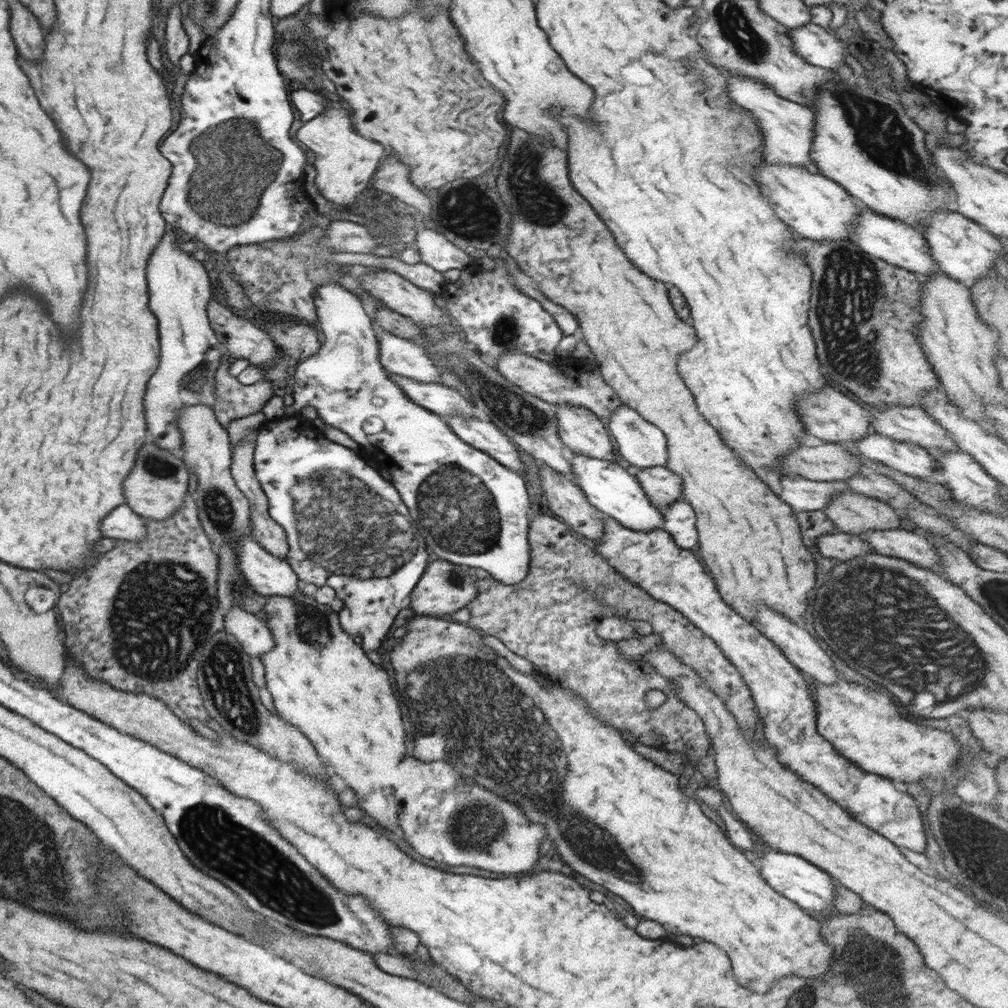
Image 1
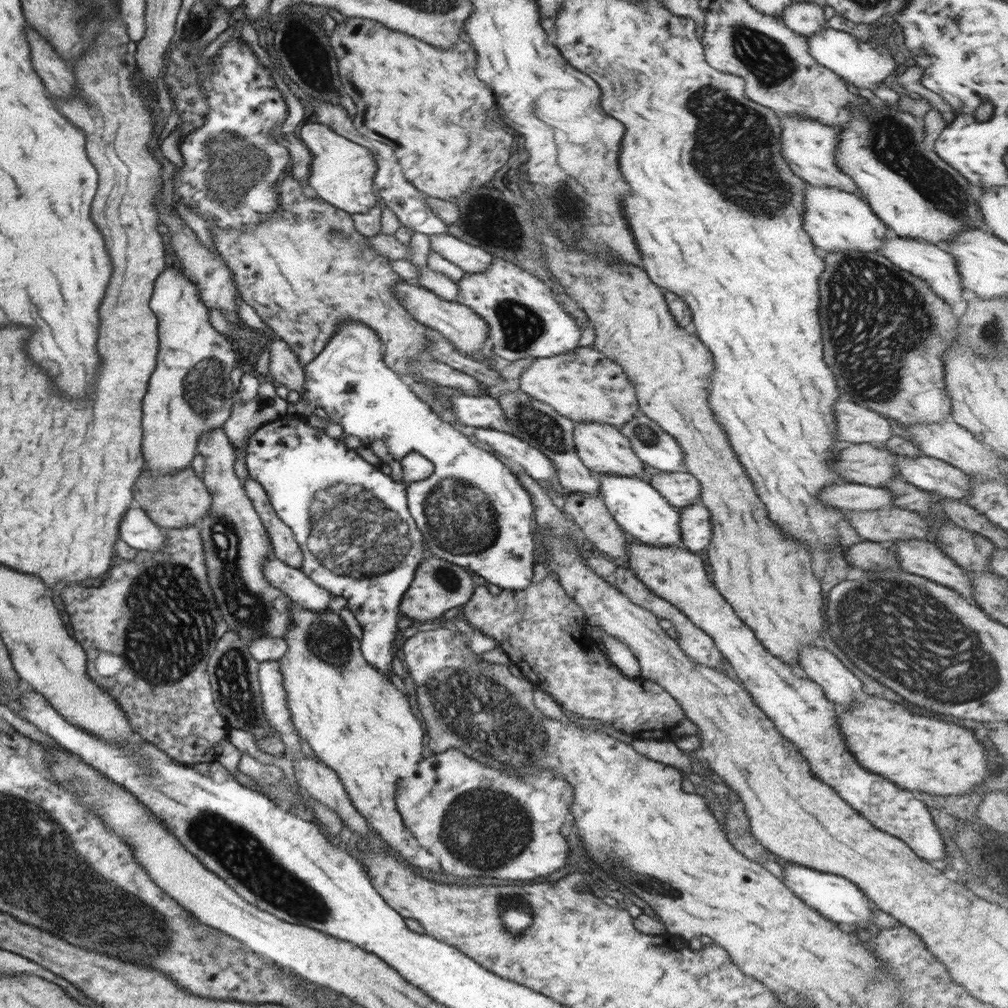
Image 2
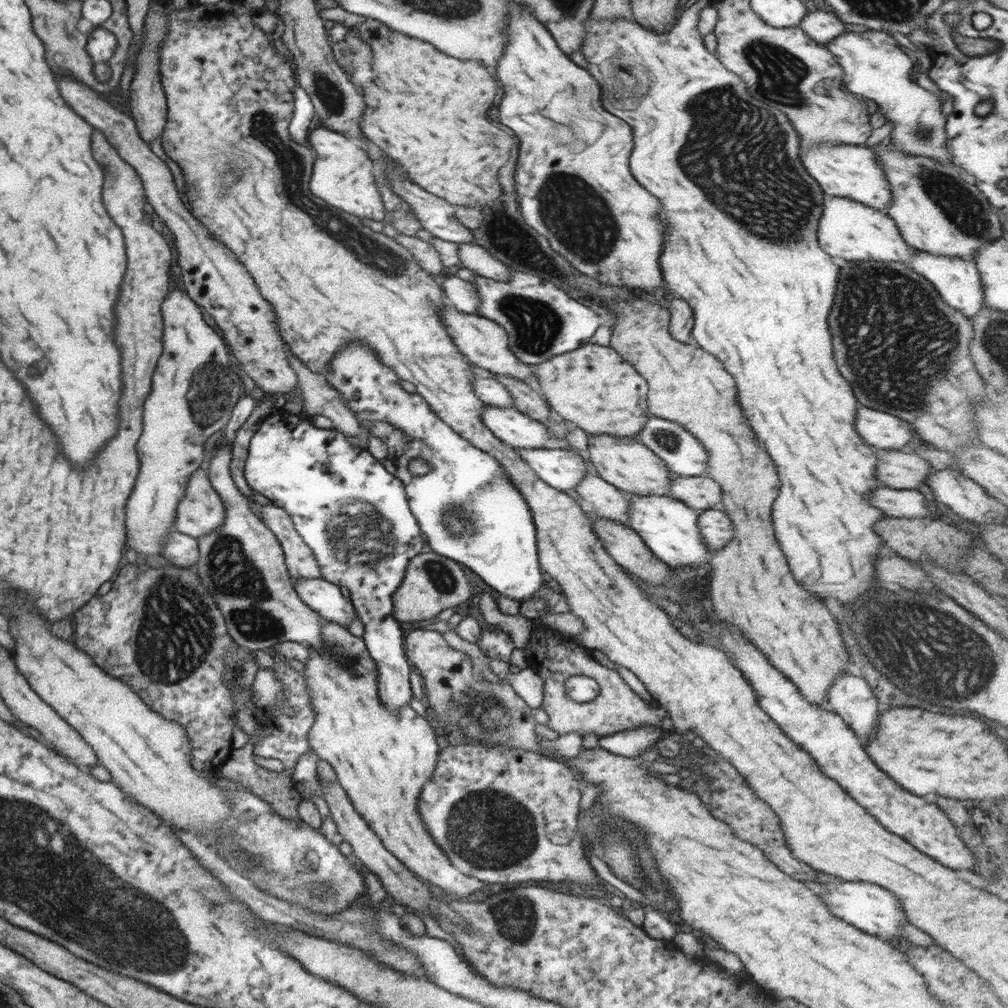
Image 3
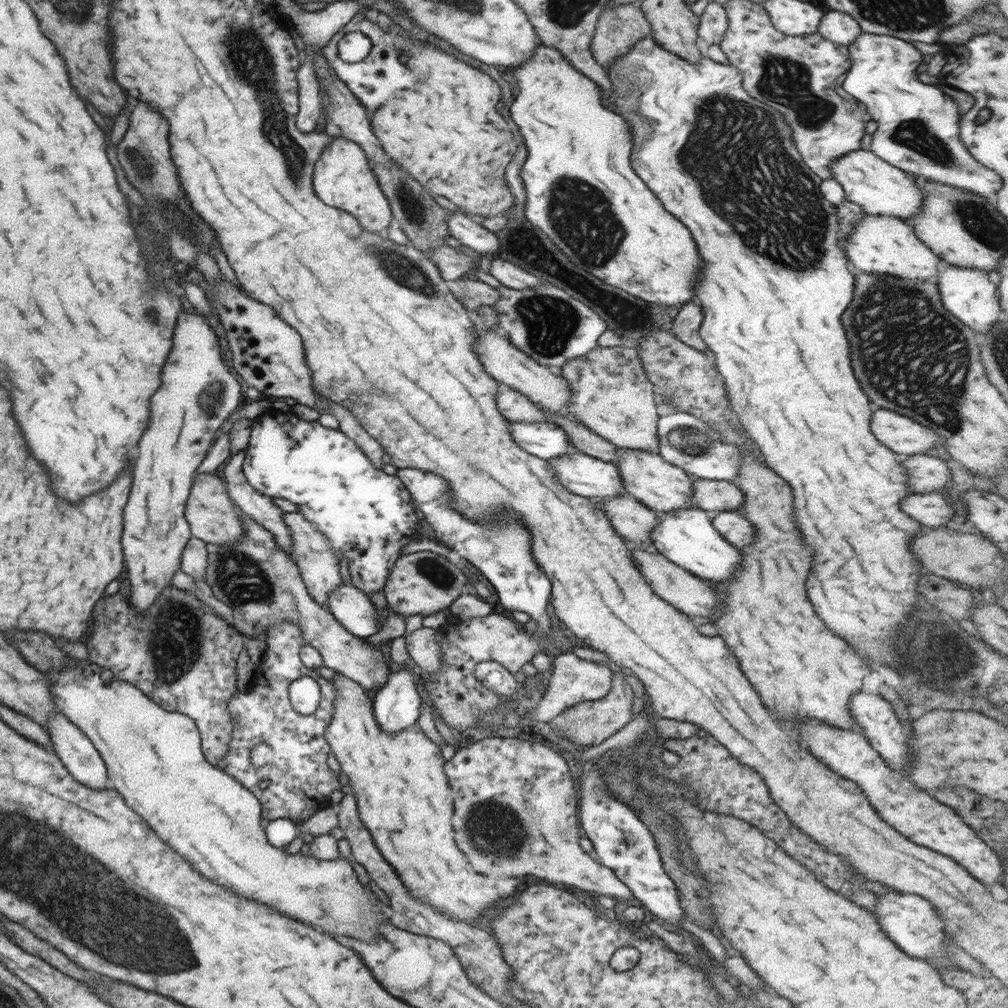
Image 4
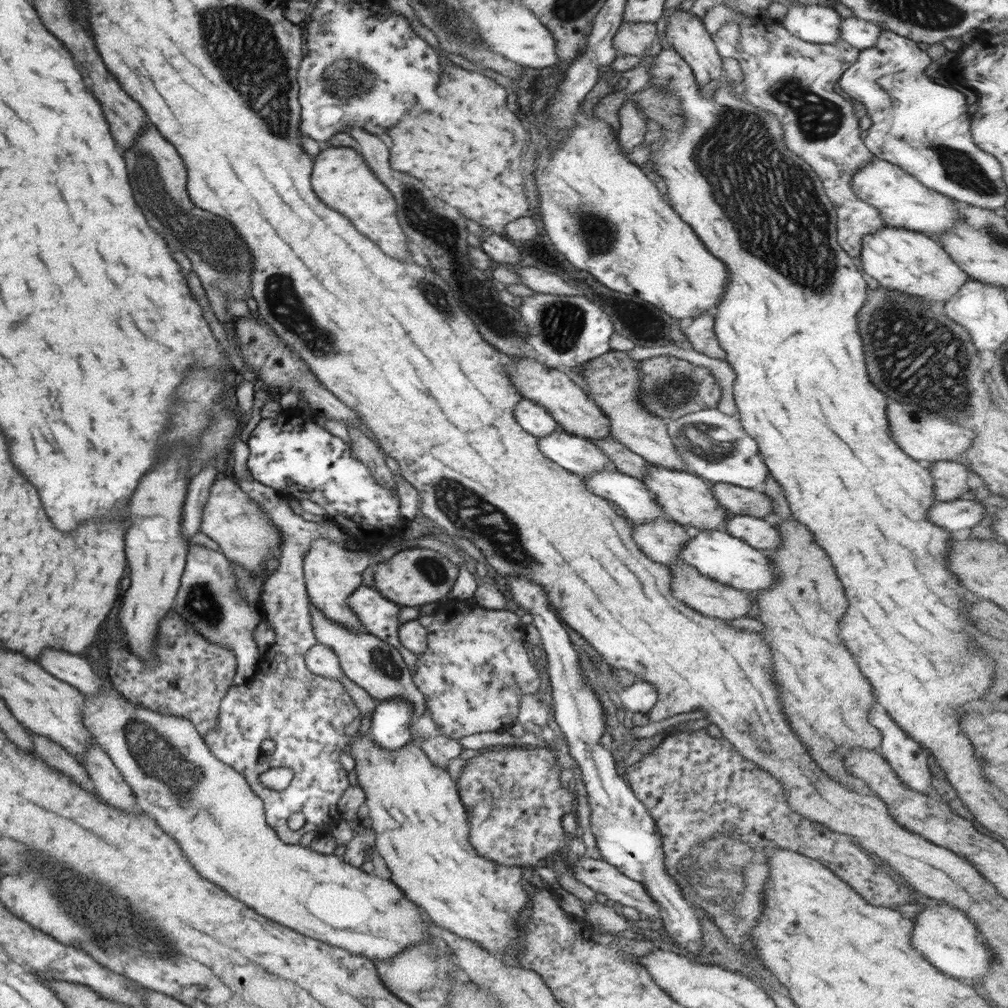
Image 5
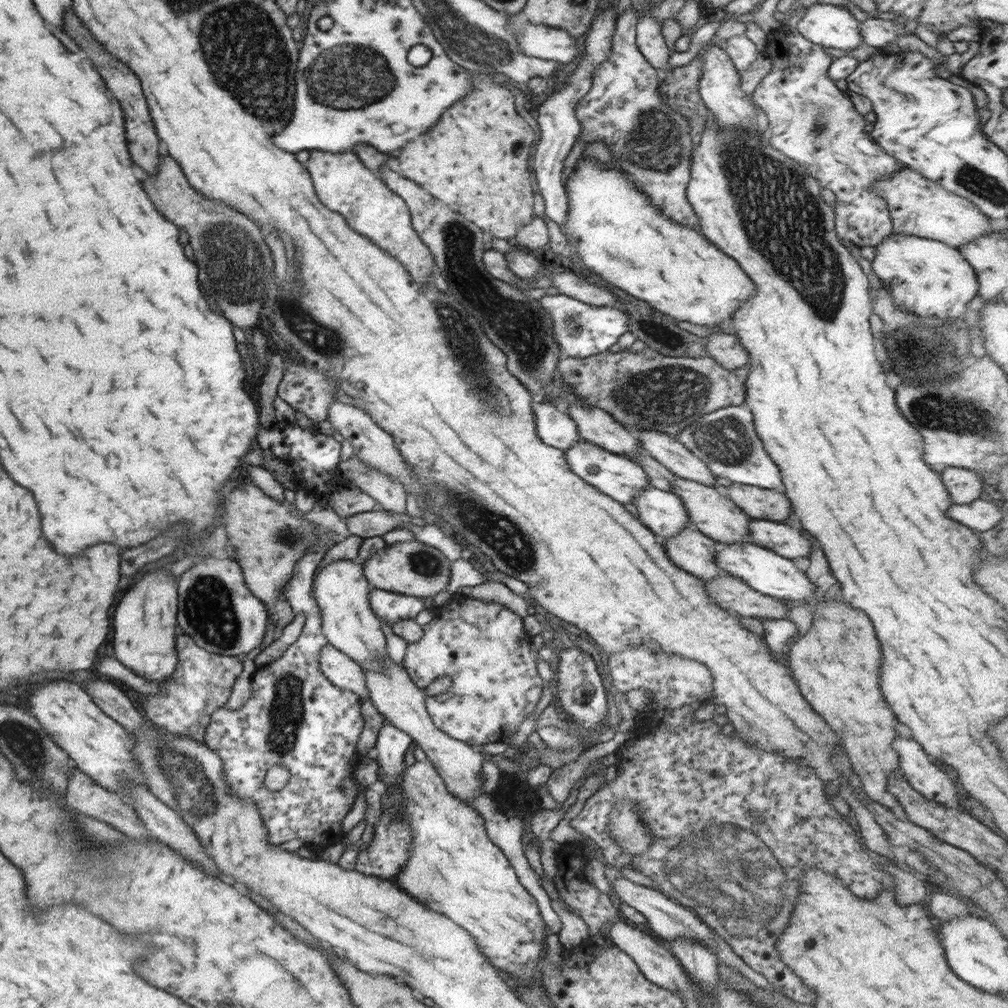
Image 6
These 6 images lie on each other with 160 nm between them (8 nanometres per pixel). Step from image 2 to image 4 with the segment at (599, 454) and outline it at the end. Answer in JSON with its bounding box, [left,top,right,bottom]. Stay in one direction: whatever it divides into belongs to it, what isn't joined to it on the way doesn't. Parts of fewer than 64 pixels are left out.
[615,447,694,514]

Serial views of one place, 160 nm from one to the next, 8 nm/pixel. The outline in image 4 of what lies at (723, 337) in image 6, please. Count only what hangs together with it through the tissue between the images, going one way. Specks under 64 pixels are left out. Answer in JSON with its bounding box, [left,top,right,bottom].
[670,301,708,352]

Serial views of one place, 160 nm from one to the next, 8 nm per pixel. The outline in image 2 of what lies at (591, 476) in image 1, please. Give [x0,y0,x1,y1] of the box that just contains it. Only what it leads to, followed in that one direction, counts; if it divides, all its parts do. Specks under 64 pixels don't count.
[597,473,682,548]

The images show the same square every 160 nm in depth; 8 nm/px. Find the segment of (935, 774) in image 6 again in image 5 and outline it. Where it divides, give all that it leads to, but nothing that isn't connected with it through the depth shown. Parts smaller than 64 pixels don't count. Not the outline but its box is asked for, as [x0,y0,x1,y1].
[868,704,934,795]

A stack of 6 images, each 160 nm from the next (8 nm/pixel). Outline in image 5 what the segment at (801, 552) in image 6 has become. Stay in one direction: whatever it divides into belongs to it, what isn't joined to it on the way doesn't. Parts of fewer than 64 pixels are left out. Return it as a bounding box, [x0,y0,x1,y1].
[721,514,780,552]

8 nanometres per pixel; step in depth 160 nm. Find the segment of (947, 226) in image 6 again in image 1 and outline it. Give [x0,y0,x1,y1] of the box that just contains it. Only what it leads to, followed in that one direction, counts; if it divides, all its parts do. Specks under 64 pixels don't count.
[720,69,818,173]

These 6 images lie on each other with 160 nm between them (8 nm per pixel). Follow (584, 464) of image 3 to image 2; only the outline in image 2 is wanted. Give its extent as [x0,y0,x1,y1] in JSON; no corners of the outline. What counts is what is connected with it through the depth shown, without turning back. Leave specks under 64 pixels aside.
[471,427,557,480]

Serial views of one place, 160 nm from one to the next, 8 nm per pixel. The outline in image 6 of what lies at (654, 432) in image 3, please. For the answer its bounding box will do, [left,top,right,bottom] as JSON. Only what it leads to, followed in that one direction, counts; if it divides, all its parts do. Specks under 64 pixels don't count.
[676,402,785,490]

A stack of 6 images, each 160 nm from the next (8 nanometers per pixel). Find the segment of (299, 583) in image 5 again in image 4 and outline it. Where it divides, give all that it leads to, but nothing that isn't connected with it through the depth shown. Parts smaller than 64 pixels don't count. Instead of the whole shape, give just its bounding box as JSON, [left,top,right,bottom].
[216,450,342,825]

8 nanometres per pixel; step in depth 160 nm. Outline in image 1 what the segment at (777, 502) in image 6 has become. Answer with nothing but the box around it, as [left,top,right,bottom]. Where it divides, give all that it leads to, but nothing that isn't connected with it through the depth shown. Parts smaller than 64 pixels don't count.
[635,466,683,510]

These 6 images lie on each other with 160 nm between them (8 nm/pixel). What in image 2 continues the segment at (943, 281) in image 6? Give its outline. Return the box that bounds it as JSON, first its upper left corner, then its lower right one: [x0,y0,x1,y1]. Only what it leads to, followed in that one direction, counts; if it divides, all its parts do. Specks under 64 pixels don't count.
[803,183,890,253]

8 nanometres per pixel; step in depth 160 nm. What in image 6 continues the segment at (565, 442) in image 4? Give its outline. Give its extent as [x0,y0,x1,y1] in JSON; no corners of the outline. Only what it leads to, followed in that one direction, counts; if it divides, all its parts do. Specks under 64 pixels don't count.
[563,440,652,506]

